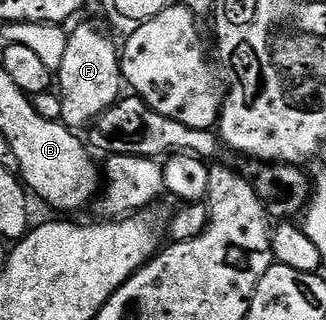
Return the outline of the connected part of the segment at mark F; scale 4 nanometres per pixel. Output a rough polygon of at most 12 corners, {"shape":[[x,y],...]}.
{"shape":[[92,24],[68,32],[62,123],[81,130],[121,99],[120,52]]}

